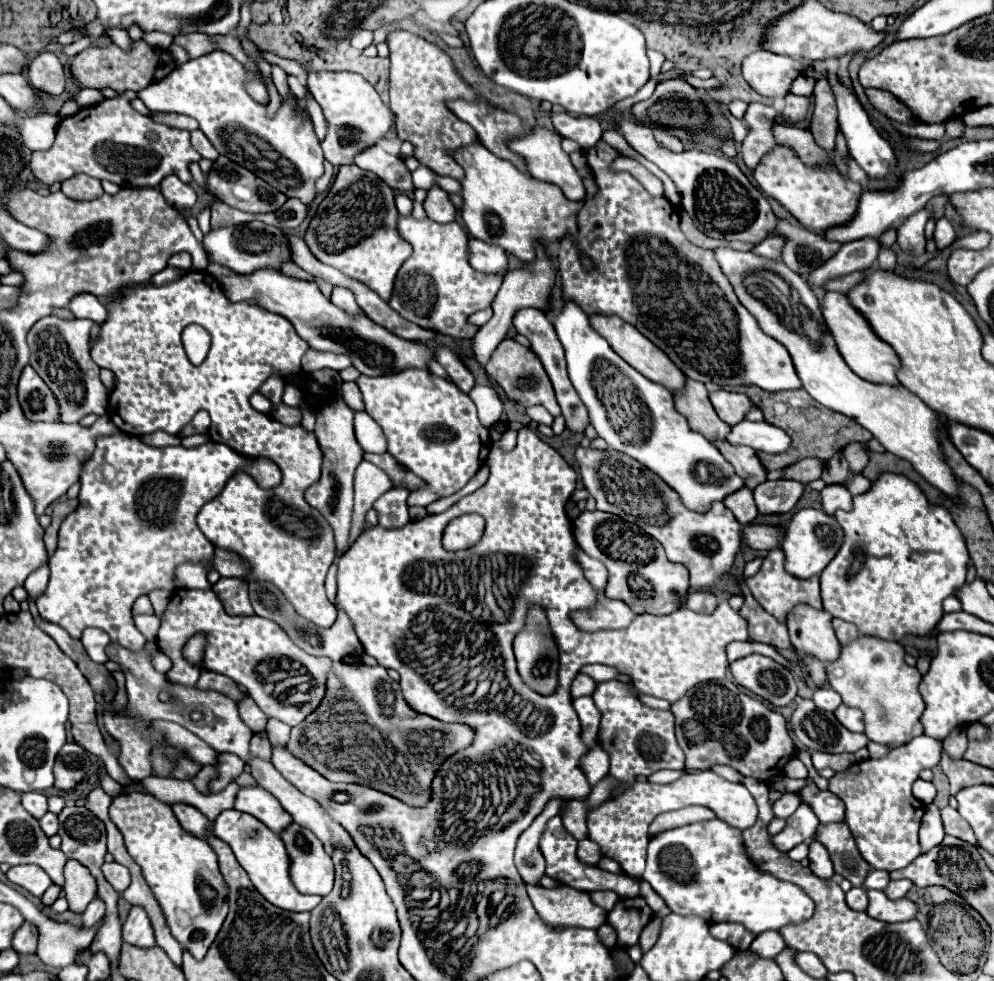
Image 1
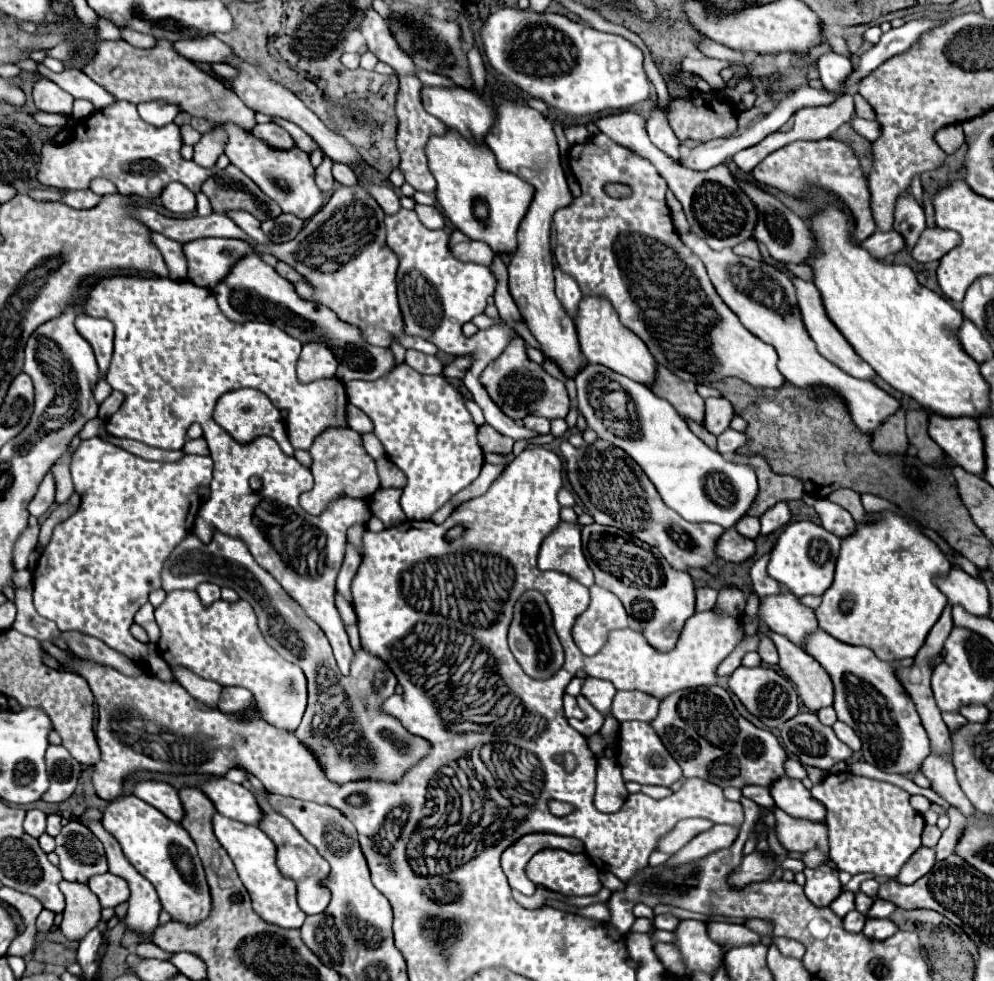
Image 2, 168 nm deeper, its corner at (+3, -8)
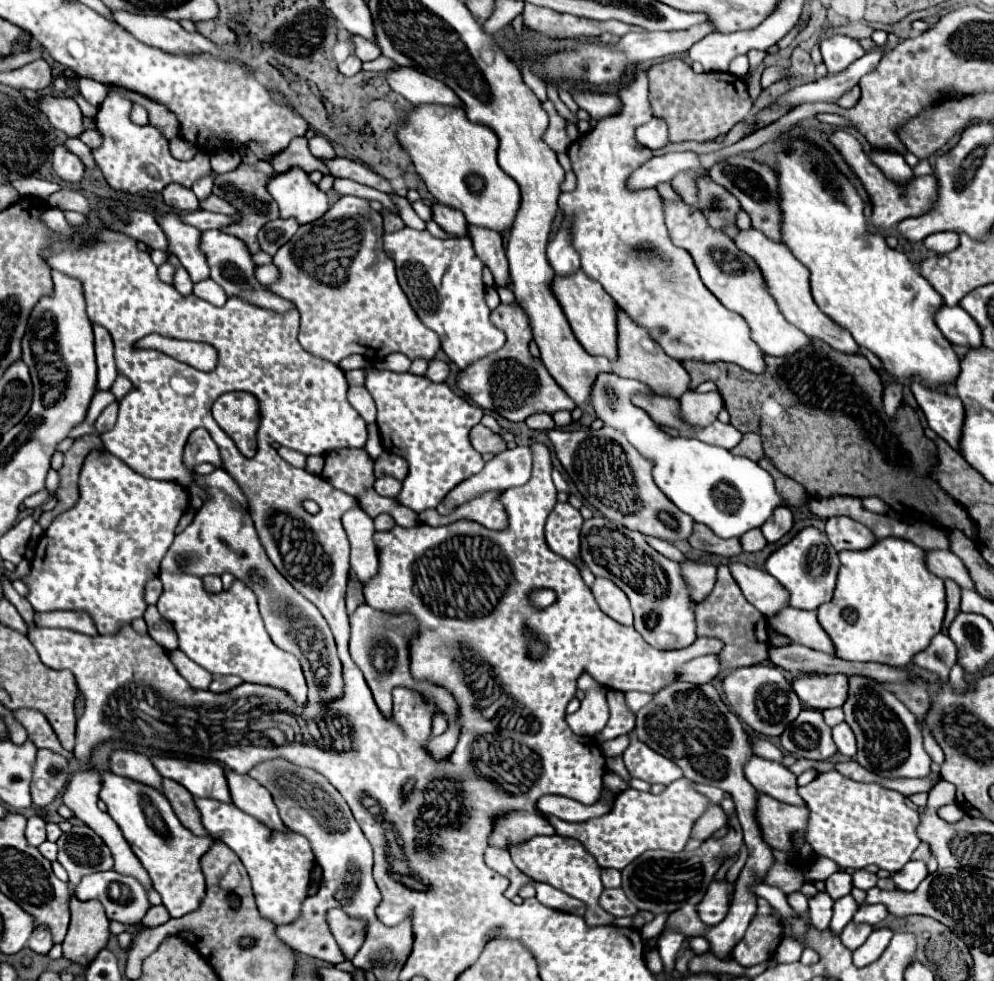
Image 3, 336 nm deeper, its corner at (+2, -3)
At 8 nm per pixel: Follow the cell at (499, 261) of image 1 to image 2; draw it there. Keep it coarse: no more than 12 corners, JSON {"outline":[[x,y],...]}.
{"outline":[[457,228],[451,230],[449,250],[459,260],[489,266],[491,248],[469,240]]}

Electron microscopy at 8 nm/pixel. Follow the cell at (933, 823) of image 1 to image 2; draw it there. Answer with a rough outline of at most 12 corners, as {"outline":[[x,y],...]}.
{"outline":[[921,848],[901,868],[897,880],[913,884],[935,864],[935,850]]}

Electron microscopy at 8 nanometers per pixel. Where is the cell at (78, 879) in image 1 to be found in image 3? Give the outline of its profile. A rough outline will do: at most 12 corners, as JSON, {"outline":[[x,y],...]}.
{"outline":[[70,889],[64,957],[88,965],[106,947],[108,917],[100,901]]}

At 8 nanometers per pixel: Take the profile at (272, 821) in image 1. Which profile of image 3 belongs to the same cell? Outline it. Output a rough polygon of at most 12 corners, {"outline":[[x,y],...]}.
{"outline":[[154,757],[194,797],[232,803],[216,761]]}

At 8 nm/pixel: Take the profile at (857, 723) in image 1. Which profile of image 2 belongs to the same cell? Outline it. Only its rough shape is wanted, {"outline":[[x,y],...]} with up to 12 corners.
{"outline":[[835,722],[833,730],[841,742],[859,752],[861,740],[853,728]]}

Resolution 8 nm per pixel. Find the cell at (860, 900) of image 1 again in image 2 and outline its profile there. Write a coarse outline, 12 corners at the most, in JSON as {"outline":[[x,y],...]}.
{"outline":[[853,910],[845,916],[847,932],[859,934],[865,926],[865,916]]}

